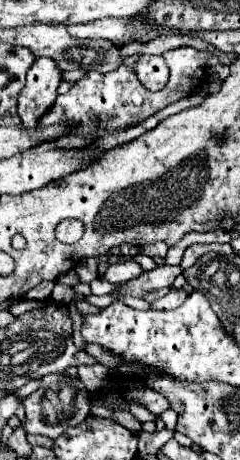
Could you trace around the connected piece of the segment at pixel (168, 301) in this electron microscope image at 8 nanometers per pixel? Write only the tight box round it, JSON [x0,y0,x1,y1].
[151,289,187,311]

